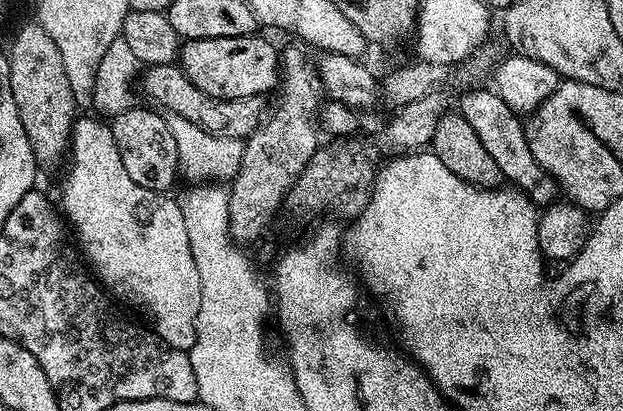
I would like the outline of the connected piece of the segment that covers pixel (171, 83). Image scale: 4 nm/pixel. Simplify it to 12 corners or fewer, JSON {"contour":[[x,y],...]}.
{"contour":[[176,63],[145,66],[149,104],[210,133],[245,140],[265,100],[215,99]]}

